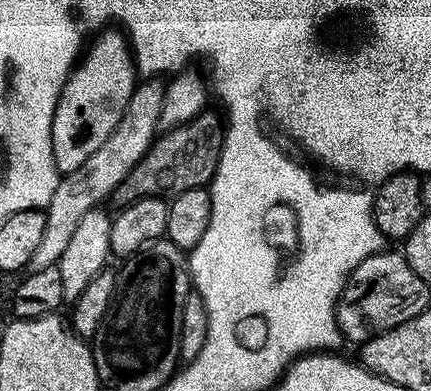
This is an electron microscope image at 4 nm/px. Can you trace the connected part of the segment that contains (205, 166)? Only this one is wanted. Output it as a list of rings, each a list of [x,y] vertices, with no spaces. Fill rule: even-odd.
[[[205,110],[182,126],[161,131],[138,166],[134,166],[134,170],[130,170],[128,177],[116,188],[114,200],[117,200],[117,205],[130,204],[143,196],[171,198],[182,194],[182,190],[205,187],[216,173],[220,157],[222,120],[217,116],[211,110]]]

